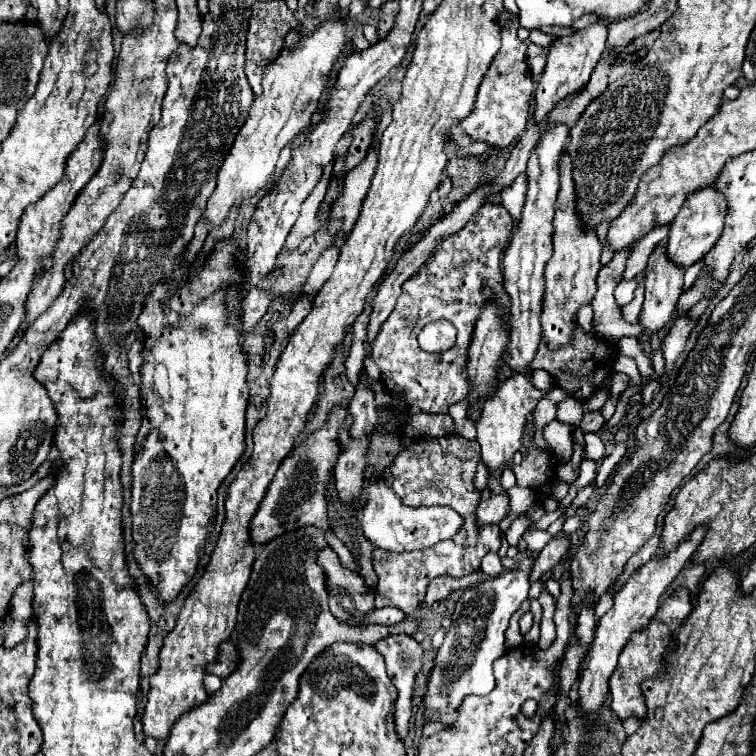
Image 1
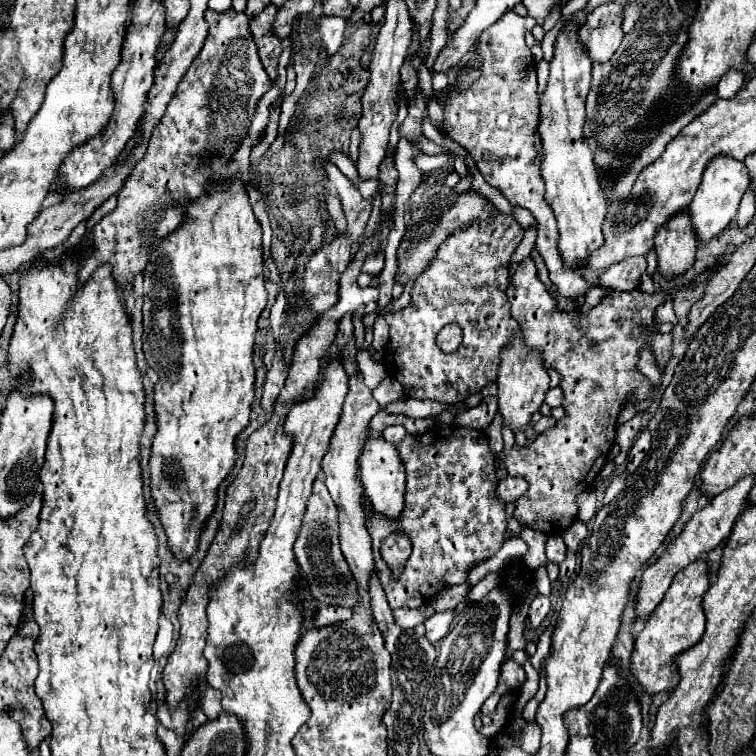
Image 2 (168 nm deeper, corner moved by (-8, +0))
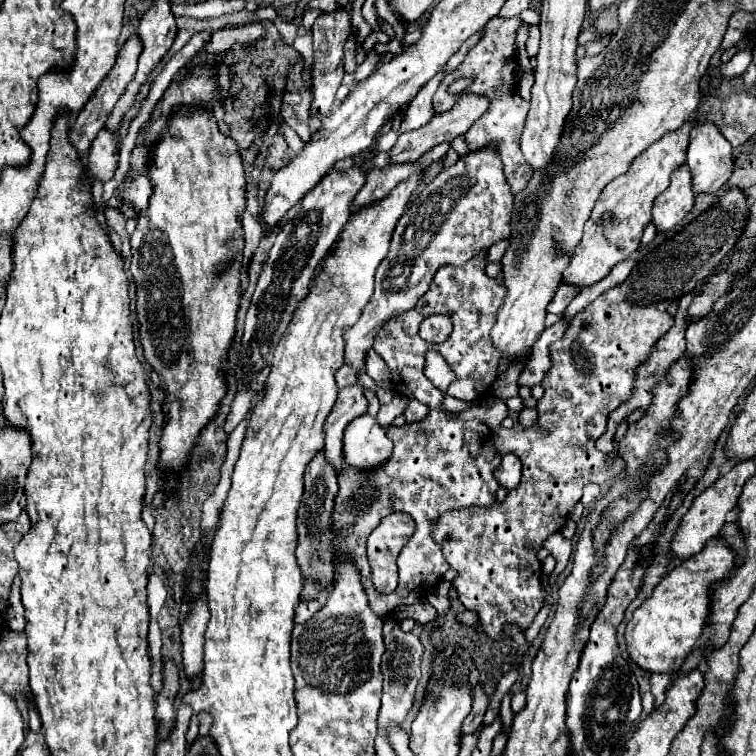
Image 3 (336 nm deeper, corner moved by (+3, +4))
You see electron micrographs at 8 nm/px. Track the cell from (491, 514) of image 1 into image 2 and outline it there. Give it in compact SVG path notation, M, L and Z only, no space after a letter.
M507 477L497 485L497 497L503 503L515 503L519 497L525 495L525 491L527 491L527 481L517 477Z

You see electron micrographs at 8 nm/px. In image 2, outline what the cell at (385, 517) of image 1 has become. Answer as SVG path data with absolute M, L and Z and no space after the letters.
M373 437L367 441L367 447L359 457L359 477L373 511L385 519L397 521L405 509L405 467L395 445L387 443L383 437Z

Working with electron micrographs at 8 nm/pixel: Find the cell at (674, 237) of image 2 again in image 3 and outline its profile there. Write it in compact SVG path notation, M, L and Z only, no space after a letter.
M680 165L676 173L672 173L670 187L656 197L652 207L652 221L656 229L670 231L680 223L688 211L694 205L694 193L692 193L692 175L688 173L688 165Z

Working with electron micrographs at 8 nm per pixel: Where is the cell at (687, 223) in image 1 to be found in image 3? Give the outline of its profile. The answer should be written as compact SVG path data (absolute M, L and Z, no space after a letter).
M702 121L692 127L686 157L696 195L718 193L734 169L732 145L724 139L716 125L712 125L712 121Z

